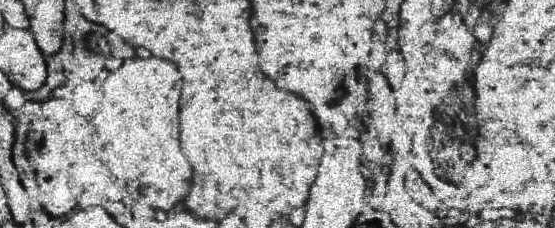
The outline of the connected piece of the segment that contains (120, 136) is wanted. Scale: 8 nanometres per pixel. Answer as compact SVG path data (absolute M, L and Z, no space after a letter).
M131 57L125 59L123 65L117 71L111 71L107 79L101 85L97 107L91 115L91 133L95 135L97 145L101 147L101 155L107 161L109 173L113 175L115 185L123 189L127 203L139 203L141 207L151 209L173 209L173 203L177 201L183 185L187 180L191 181L193 165L183 155L177 135L177 111L181 103L183 87L181 87L181 75L175 67L171 67L169 61L161 57Z

